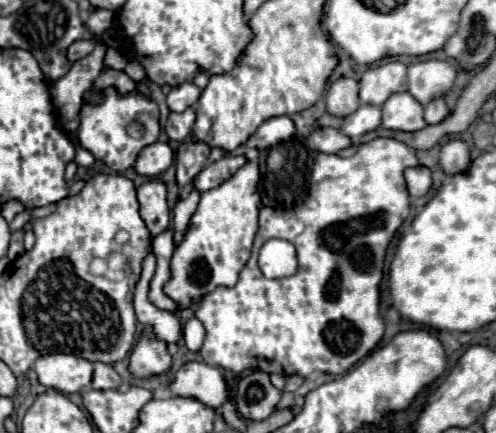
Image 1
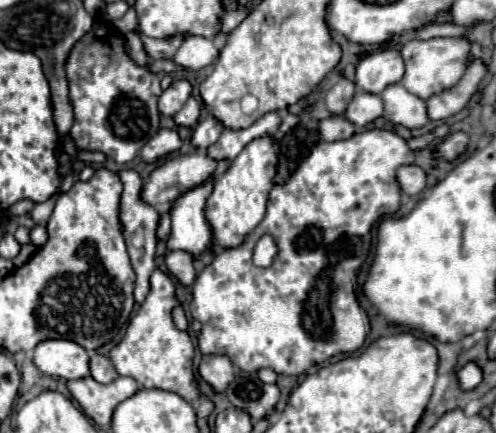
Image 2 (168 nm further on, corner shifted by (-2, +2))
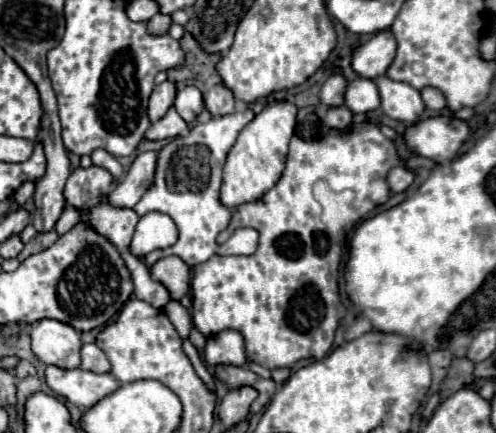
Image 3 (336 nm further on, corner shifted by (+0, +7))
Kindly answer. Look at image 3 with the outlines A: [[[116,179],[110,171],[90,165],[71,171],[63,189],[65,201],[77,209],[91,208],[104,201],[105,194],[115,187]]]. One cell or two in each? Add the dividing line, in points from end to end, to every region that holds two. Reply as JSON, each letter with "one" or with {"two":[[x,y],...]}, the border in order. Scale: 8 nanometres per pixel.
{"A":"one"}

